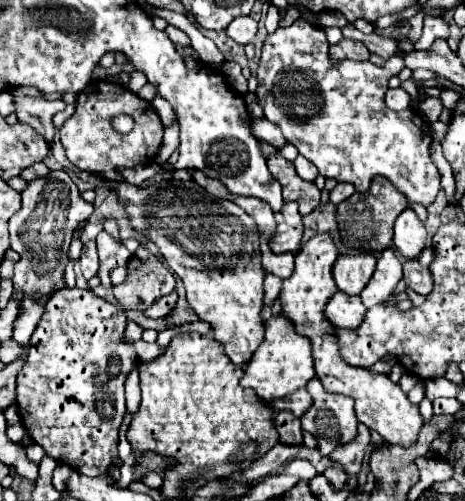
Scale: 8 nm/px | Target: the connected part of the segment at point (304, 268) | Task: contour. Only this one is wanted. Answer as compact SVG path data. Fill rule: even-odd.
M316 235L298 251L296 269L288 279L284 279L282 293L280 293L284 317L292 321L296 333L310 339L316 377L322 381L324 389L328 393L350 395L356 401L356 419L364 423L368 429L376 431L386 443L410 447L416 443L418 431L422 427L418 405L410 403L406 393L398 385L394 385L388 379L388 375L380 375L380 373L374 373L372 369L360 369L344 363L336 345L334 327L324 317L326 303L338 291L336 283L332 281L332 265L336 257L338 257L338 251L330 235Z

